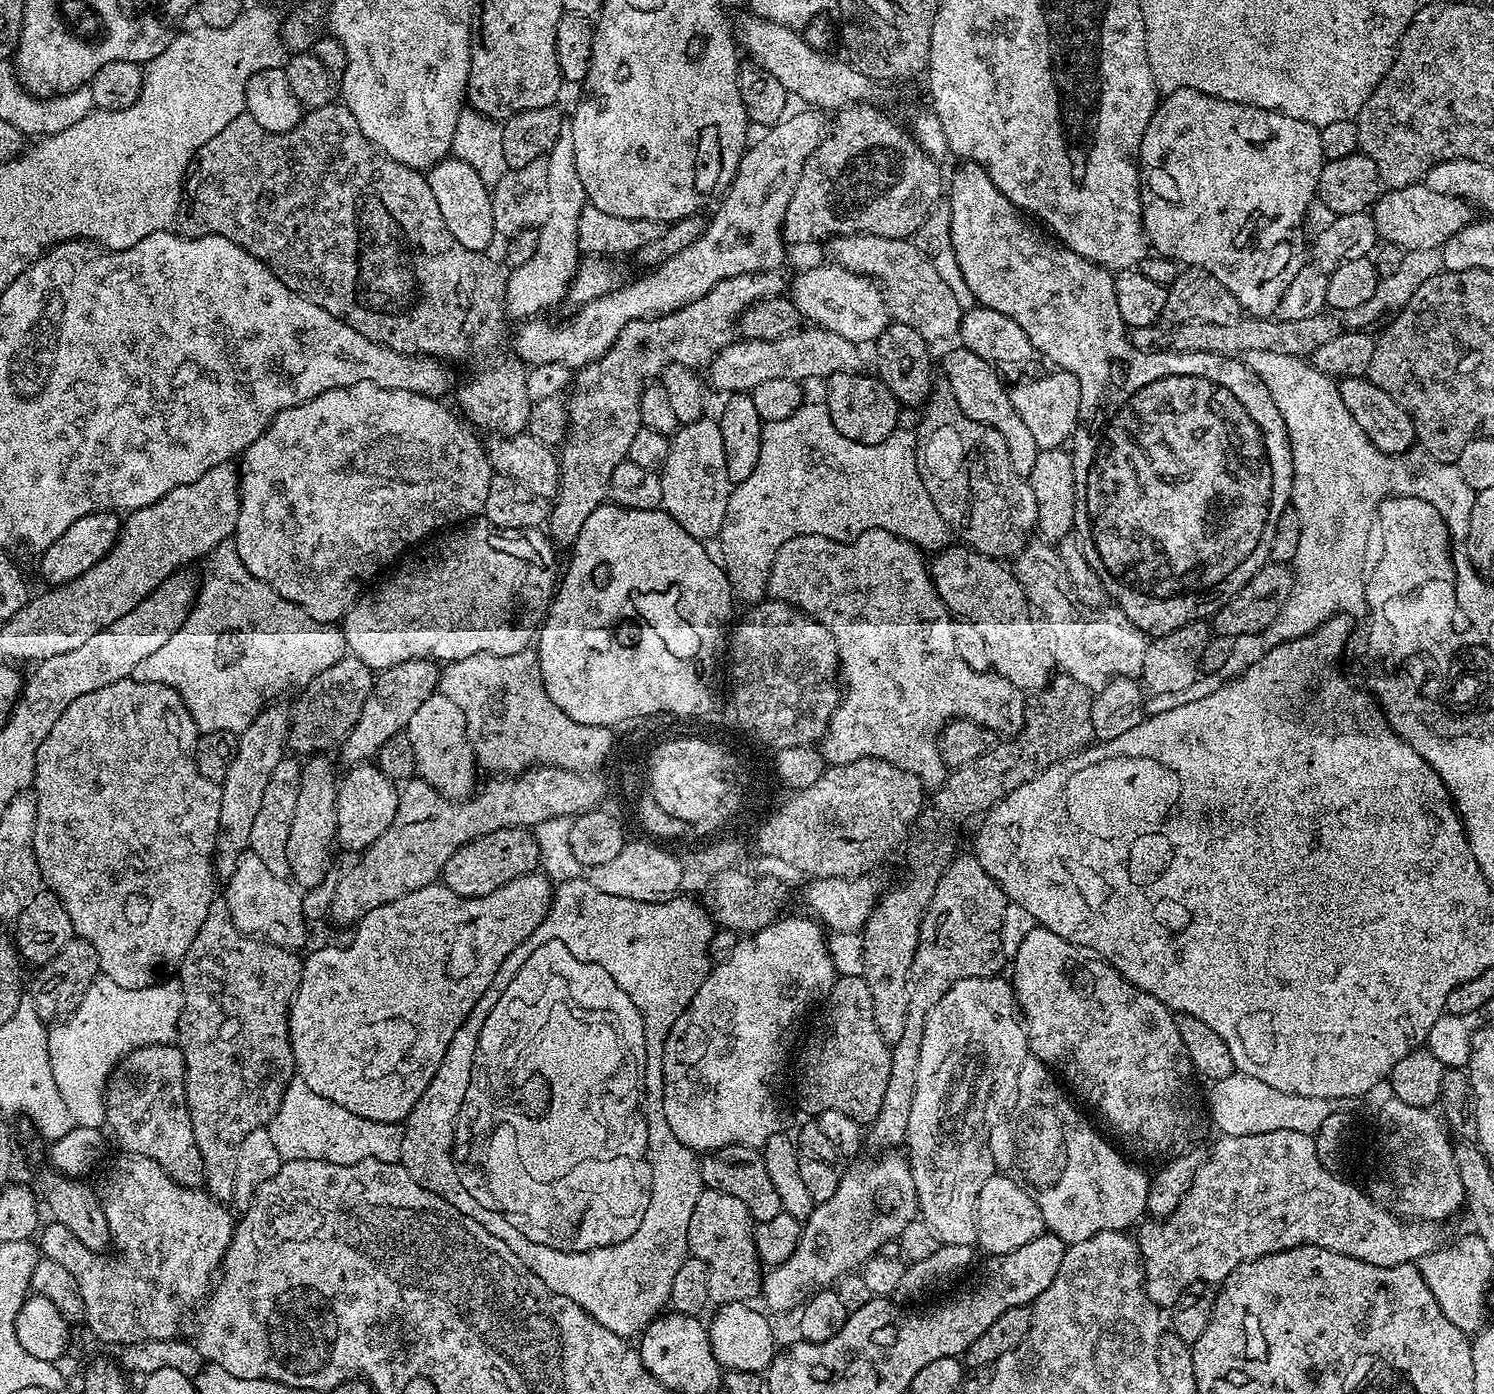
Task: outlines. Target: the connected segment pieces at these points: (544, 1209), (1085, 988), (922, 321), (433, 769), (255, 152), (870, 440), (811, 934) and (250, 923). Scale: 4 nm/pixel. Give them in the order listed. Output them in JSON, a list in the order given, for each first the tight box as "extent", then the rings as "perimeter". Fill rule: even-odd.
[{"extent":[452,940,652,1252],"perimeter":[[[555,940],[538,946],[538,950],[534,950],[534,954],[530,954],[530,958],[526,958],[522,970],[518,970],[518,974],[514,974],[510,986],[506,986],[506,990],[500,994],[498,1006],[494,1006],[494,1010],[490,1010],[490,1018],[486,1018],[486,1022],[482,1026],[482,1034],[472,1063],[470,1086],[466,1090],[466,1098],[462,1102],[460,1113],[456,1119],[456,1142],[452,1145],[452,1161],[456,1163],[456,1169],[462,1178],[462,1186],[466,1186],[466,1190],[470,1190],[470,1194],[474,1194],[474,1198],[478,1198],[478,1202],[482,1202],[482,1206],[498,1210],[510,1222],[514,1222],[514,1227],[517,1230],[522,1230],[522,1234],[526,1234],[534,1242],[542,1242],[542,1246],[554,1246],[554,1250],[585,1252],[595,1248],[609,1248],[612,1244],[630,1238],[630,1234],[634,1234],[634,1230],[638,1230],[638,1226],[642,1226],[642,1218],[646,1214],[646,1206],[650,1202],[650,1190],[652,1189],[652,1172],[648,1168],[647,1158],[648,1135],[646,1134],[646,1118],[644,1117],[645,1058],[646,1034],[644,1033],[642,1014],[638,1010],[638,1006],[634,1006],[634,1002],[630,1002],[630,994],[626,994],[626,990],[622,990],[622,986],[618,986],[618,982],[614,982],[614,978],[610,978],[610,974],[606,974],[606,970],[602,970],[602,966],[580,959],[571,948],[567,948],[562,942]]]},{"extent":[1010,926,1194,1152],"perimeter":[[[1039,926],[1026,934],[1011,964],[1010,983],[1028,1029],[1029,1053],[1059,1074],[1063,1083],[1100,1112],[1118,1135],[1137,1140],[1148,1152],[1164,1152],[1174,1147],[1192,1128],[1194,1073],[1186,1046],[1182,1046],[1178,1035],[1176,1016],[1168,1007],[1134,986],[1099,956]]]},{"extent":[826,236,965,342],"perimeter":[[[833,236],[826,247],[831,263],[857,272],[880,285],[888,301],[888,314],[893,321],[913,327],[927,342],[948,340],[960,331],[960,319],[965,314],[950,286],[942,282],[938,270],[911,239],[891,240],[881,236]]]},{"extent":[406,694,477,798],"perimeter":[[[439,694],[426,698],[426,702],[418,706],[414,718],[410,718],[406,731],[414,746],[419,779],[425,780],[443,796],[467,798],[477,791],[476,754],[472,751],[472,744],[466,734],[466,718],[462,718],[462,710],[458,710],[455,702],[450,702],[450,698]]]},{"extent":[175,102,508,358],"perimeter":[[[343,102],[307,109],[300,121],[285,132],[262,130],[262,126],[258,126],[258,122],[254,122],[254,118],[247,114],[230,122],[230,126],[214,134],[214,138],[210,138],[210,142],[206,142],[206,146],[202,146],[192,159],[192,166],[184,177],[184,190],[178,201],[175,227],[181,236],[230,238],[230,242],[242,246],[251,256],[266,264],[287,288],[299,296],[305,296],[314,302],[314,306],[322,306],[322,310],[334,314],[343,324],[358,330],[358,334],[382,346],[390,346],[390,350],[405,352],[408,356],[437,358],[480,356],[498,347],[504,340],[504,295],[508,282],[501,261],[491,260],[487,251],[466,250],[466,246],[462,246],[462,242],[450,234],[450,226],[446,226],[442,210],[438,210],[438,202],[434,202],[434,190],[430,190],[427,175],[421,169],[394,162],[394,158],[379,152],[364,137],[362,130],[358,130],[358,121]]]},{"extent":[826,371,902,446],"perimeter":[[[863,371],[836,372],[826,380],[828,384],[826,403],[830,418],[838,434],[850,438],[857,446],[880,444],[890,433],[896,431],[901,423],[902,405],[895,394],[875,375],[864,375]]]},{"extent":[664,918,836,1154],"perimeter":[[[777,918],[771,924],[760,928],[756,932],[745,935],[732,948],[732,953],[713,967],[708,973],[706,982],[694,994],[690,1006],[674,1022],[670,1034],[666,1038],[664,1047],[664,1109],[666,1110],[666,1122],[670,1122],[670,1130],[674,1130],[674,1138],[682,1142],[686,1147],[691,1148],[697,1154],[714,1152],[722,1146],[731,1144],[745,1144],[751,1148],[760,1148],[768,1141],[775,1132],[781,1131],[780,1124],[780,1104],[776,1101],[776,1088],[772,1085],[772,1079],[776,1076],[776,1063],[780,1060],[780,1039],[784,1036],[784,1031],[803,1014],[808,1008],[811,1000],[815,1002],[823,1001],[827,996],[830,986],[836,981],[836,967],[828,953],[828,941],[821,925],[815,919],[809,920],[784,920]]]},{"extent":[226,850,310,949],"perimeter":[[[249,850],[240,855],[238,866],[234,866],[234,874],[226,881],[226,888],[230,918],[240,932],[274,946],[303,949],[310,924],[304,915],[301,893],[285,877],[270,874],[270,869],[258,859],[258,854]]]}]

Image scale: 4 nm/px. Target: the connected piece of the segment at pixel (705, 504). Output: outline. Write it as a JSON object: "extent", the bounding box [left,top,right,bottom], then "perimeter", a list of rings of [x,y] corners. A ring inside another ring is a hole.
{"extent":[659,419,730,542],"perimeter":[[[708,419],[691,420],[677,427],[668,445],[664,467],[659,469],[663,511],[669,512],[686,534],[701,542],[708,542],[711,536],[719,537],[730,491],[722,430],[715,419]]]}

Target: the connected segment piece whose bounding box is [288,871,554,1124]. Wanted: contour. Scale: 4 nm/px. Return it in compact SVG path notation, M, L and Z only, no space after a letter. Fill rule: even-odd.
M539 871L528 872L525 876L514 878L510 882L506 882L506 886L494 890L494 894L486 894L482 898L459 896L458 894L454 894L454 890L450 890L443 882L437 882L426 886L422 890L414 890L394 902L386 902L386 906L377 906L374 910L370 910L370 914L366 914L360 919L359 924L355 925L353 932L356 933L353 934L348 948L339 948L338 945L332 944L329 948L320 948L317 952L310 953L309 956L305 955L303 957L304 969L302 970L300 985L295 996L292 997L292 1009L288 1011L288 1033L290 1034L292 1053L294 1054L294 1062L296 1063L295 1075L300 1076L302 1082L306 1082L306 1086L310 1086L310 1090L314 1090L314 1094L322 1094L322 1098L330 1098L330 1102L338 1102L338 1106L346 1106L346 1110L350 1110L350 1114L358 1114L358 1118L370 1118L374 1122L390 1122L391 1124L398 1124L407 1120L414 1102L418 1102L418 1098L422 1098L422 1090L426 1090L426 1086L430 1086L430 1078L434 1078L434 1073L438 1070L438 1066L442 1066L442 1058L446 1058L446 1050L450 1046L454 1034L458 1034L458 1026L462 1026L462 1022L470 1014L474 1002L478 1002L478 998L482 998L482 994L488 989L490 982L494 982L494 974L498 974L498 966L502 966L502 961L506 959L506 954L510 954L510 950L514 950L514 946L518 946L526 938L530 938L530 934L534 934L534 930L542 922L542 918L546 918L546 914L552 905L553 891L553 881L549 880L547 876L541 874Z

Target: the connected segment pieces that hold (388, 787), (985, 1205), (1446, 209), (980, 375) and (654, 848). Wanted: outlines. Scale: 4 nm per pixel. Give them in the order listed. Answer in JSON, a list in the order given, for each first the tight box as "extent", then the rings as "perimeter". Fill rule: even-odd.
[{"extent":[336,762,398,854],"perimeter":[[[365,762],[349,767],[348,773],[341,775],[336,790],[336,805],[338,806],[338,826],[336,827],[336,842],[342,849],[359,854],[368,848],[382,834],[386,826],[394,822],[394,813],[398,810],[397,781],[386,778],[382,770],[375,763]]]},{"extent":[976,1174,1045,1258],"perimeter":[[[994,1174],[982,1186],[976,1203],[976,1244],[984,1247],[989,1257],[999,1258],[1018,1250],[1018,1246],[1026,1246],[1026,1242],[1034,1242],[1034,1238],[1045,1235],[1042,1210],[1038,1210],[1038,1202],[1034,1202],[1032,1193],[1023,1183],[1011,1180],[1008,1176]]]},{"extent":[1370,182,1474,252],"perimeter":[[[1421,182],[1405,188],[1381,191],[1370,209],[1370,215],[1376,227],[1376,235],[1383,243],[1397,244],[1413,252],[1443,248],[1445,242],[1454,238],[1458,230],[1462,230],[1462,226],[1472,223],[1474,208],[1467,200],[1454,198],[1450,194],[1437,194]]]},{"extent":[942,346,1041,477],"perimeter":[[[956,346],[953,352],[948,352],[944,356],[942,376],[950,382],[950,390],[954,390],[954,398],[958,398],[958,406],[962,406],[962,410],[967,416],[974,418],[974,422],[982,422],[998,430],[998,434],[1006,438],[1006,450],[1010,450],[1010,466],[1014,466],[1014,470],[1020,476],[1027,477],[1041,449],[1038,442],[1034,442],[1026,422],[1022,422],[1018,410],[1014,410],[1009,389],[1006,384],[1004,388],[996,372],[999,371],[993,365],[978,358],[978,354],[963,346]]]},{"extent":[586,839,686,904],"perimeter":[[[647,839],[625,843],[622,854],[618,854],[611,862],[602,862],[602,866],[587,869],[586,879],[590,886],[602,890],[602,894],[614,894],[618,898],[634,898],[634,902],[650,902],[661,904],[677,895],[680,883],[686,880],[685,872],[679,864],[679,855],[671,854],[656,842]]]}]

